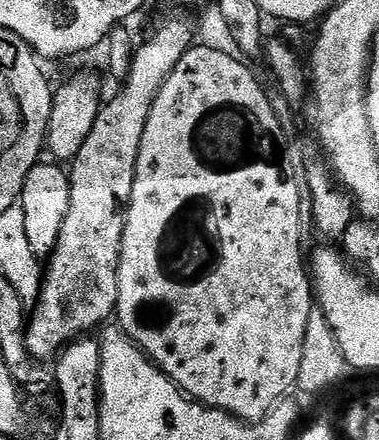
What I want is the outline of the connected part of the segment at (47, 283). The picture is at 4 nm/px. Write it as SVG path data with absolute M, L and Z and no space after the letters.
M165 21L145 42L136 46L133 54L133 62L130 65L130 74L124 84L117 89L117 97L113 97L102 104L99 115L95 119L95 127L91 127L91 135L87 135L87 143L83 143L83 148L79 151L79 155L68 170L69 182L71 183L71 207L67 211L67 219L63 219L63 231L59 231L59 243L55 247L55 251L47 258L47 268L43 273L41 282L41 294L37 299L37 304L32 306L31 312L27 317L25 327L25 343L33 357L38 359L56 358L61 350L67 345L73 344L74 341L84 338L94 329L100 330L114 316L117 307L117 288L119 287L119 279L117 272L119 271L119 259L121 258L121 240L123 239L123 231L125 230L125 212L129 209L129 200L131 199L131 191L135 183L135 167L139 159L139 147L143 143L143 131L147 127L147 119L151 115L151 107L155 103L155 99L159 95L159 91L163 87L163 83L175 71L175 67L179 63L179 59L183 59L183 55L194 44L195 29L191 24L188 25L185 21Z

